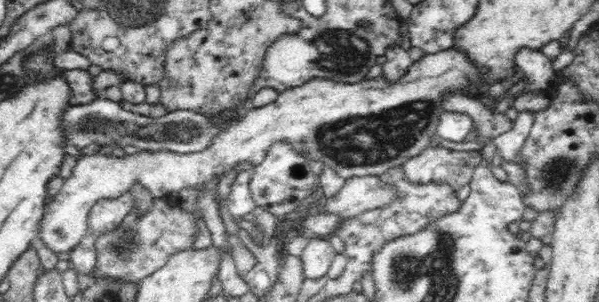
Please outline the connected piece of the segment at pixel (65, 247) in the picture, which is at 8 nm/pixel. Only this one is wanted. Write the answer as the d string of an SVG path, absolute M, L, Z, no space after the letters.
M447 49L439 53L425 54L421 61L412 64L409 71L392 84L383 77L375 81L355 82L354 84L337 83L327 79L310 79L303 85L283 90L277 101L260 108L249 109L241 121L234 122L225 130L218 133L212 144L200 152L169 152L161 149L153 152L141 151L139 155L131 157L107 157L107 154L93 154L77 159L69 178L64 179L61 189L53 196L53 201L47 204L47 213L40 223L40 236L42 243L51 251L69 253L81 241L87 231L89 212L97 200L119 197L121 193L129 191L133 183L141 183L143 188L151 191L153 197L176 196L181 189L193 188L195 185L211 181L215 175L227 173L237 163L248 161L253 165L260 164L267 155L269 147L277 141L292 143L307 160L318 159L324 165L332 167L341 177L379 176L393 167L401 166L409 158L415 157L423 149L432 145L432 137L436 134L441 114L441 97L449 91L460 93L478 92L477 84L481 73L486 69L478 69L476 65L460 50Z

